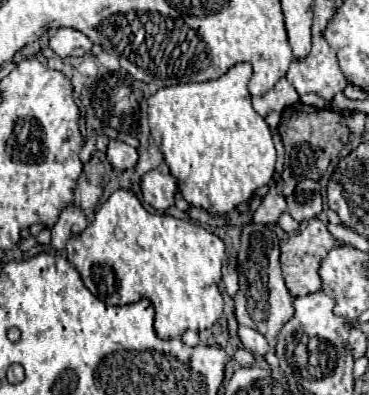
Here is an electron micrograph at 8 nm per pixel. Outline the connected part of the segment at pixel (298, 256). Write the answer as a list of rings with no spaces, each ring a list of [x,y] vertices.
[[[310,219],[310,221],[302,221],[300,229],[296,235],[288,237],[282,245],[280,245],[280,265],[282,265],[282,277],[286,283],[286,289],[292,297],[304,297],[310,293],[318,293],[322,291],[322,279],[318,275],[318,269],[322,265],[322,259],[334,249],[334,247],[342,247],[346,245],[340,239],[334,239],[332,233],[328,231],[328,225],[320,219]]]

